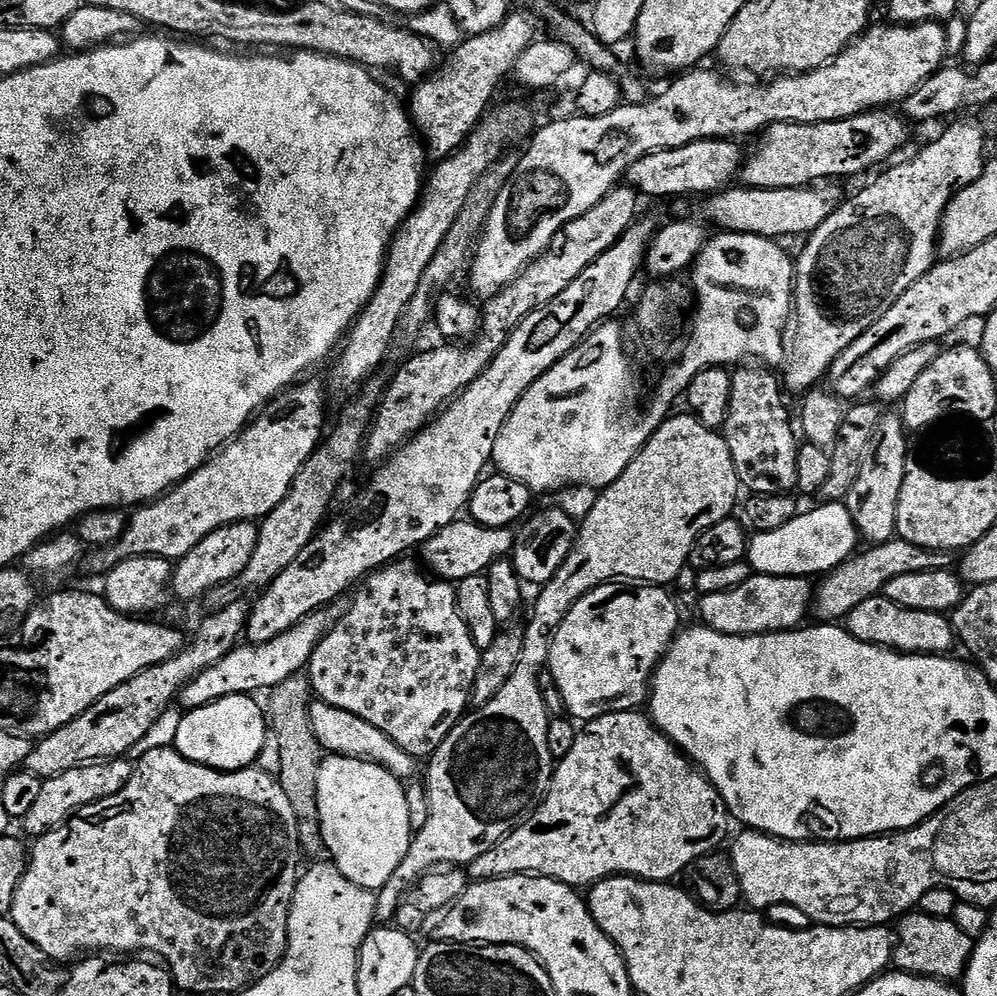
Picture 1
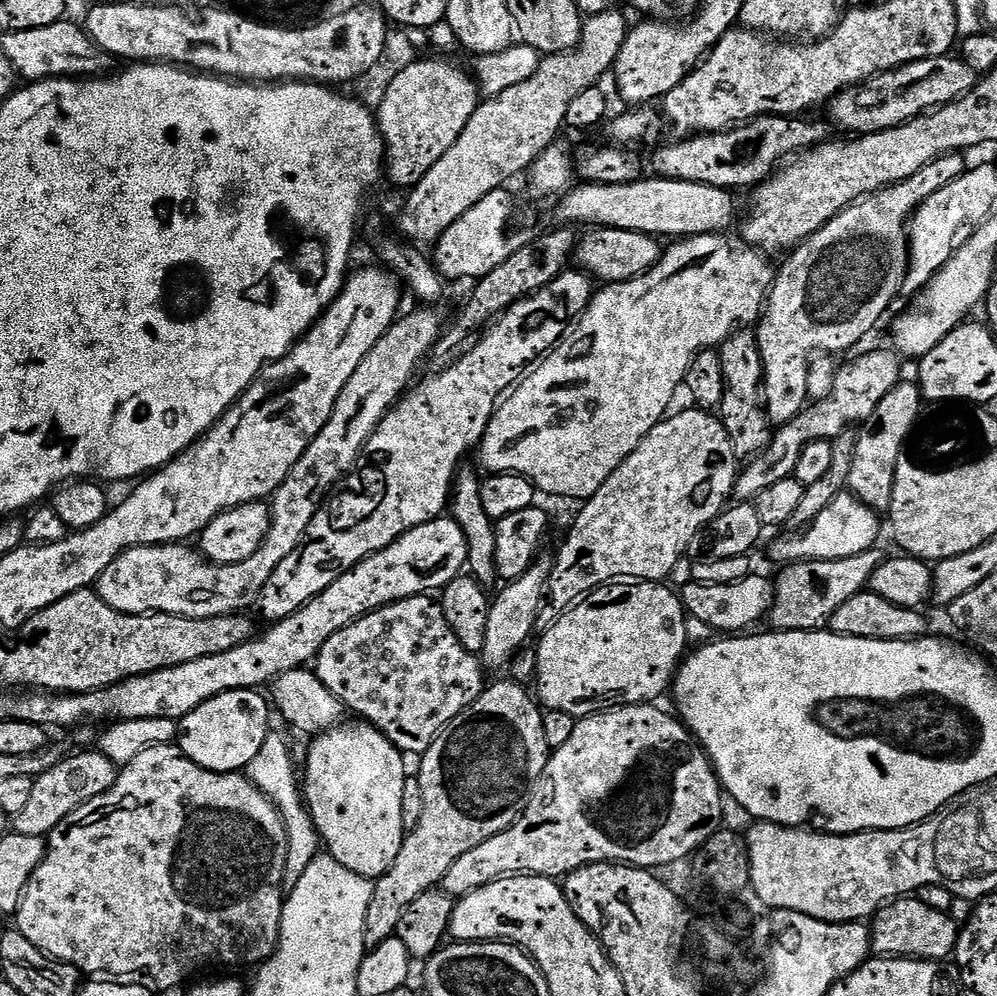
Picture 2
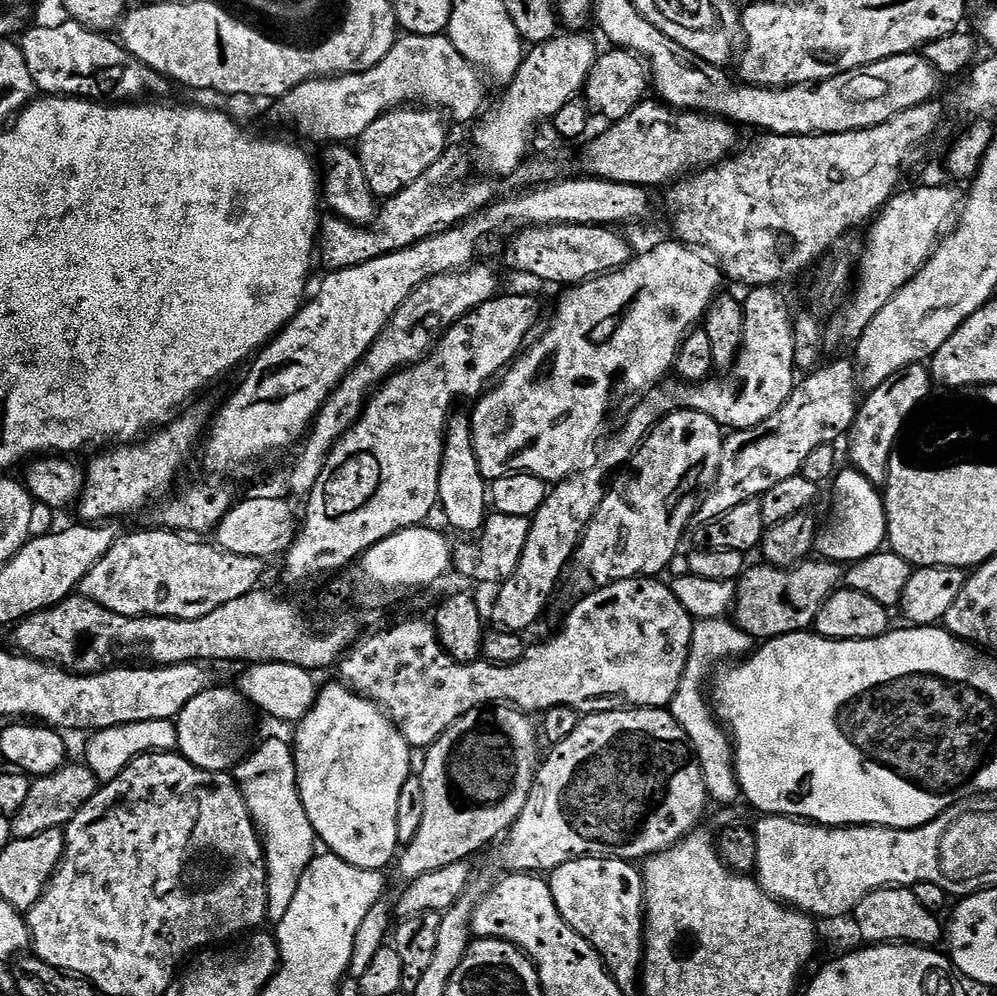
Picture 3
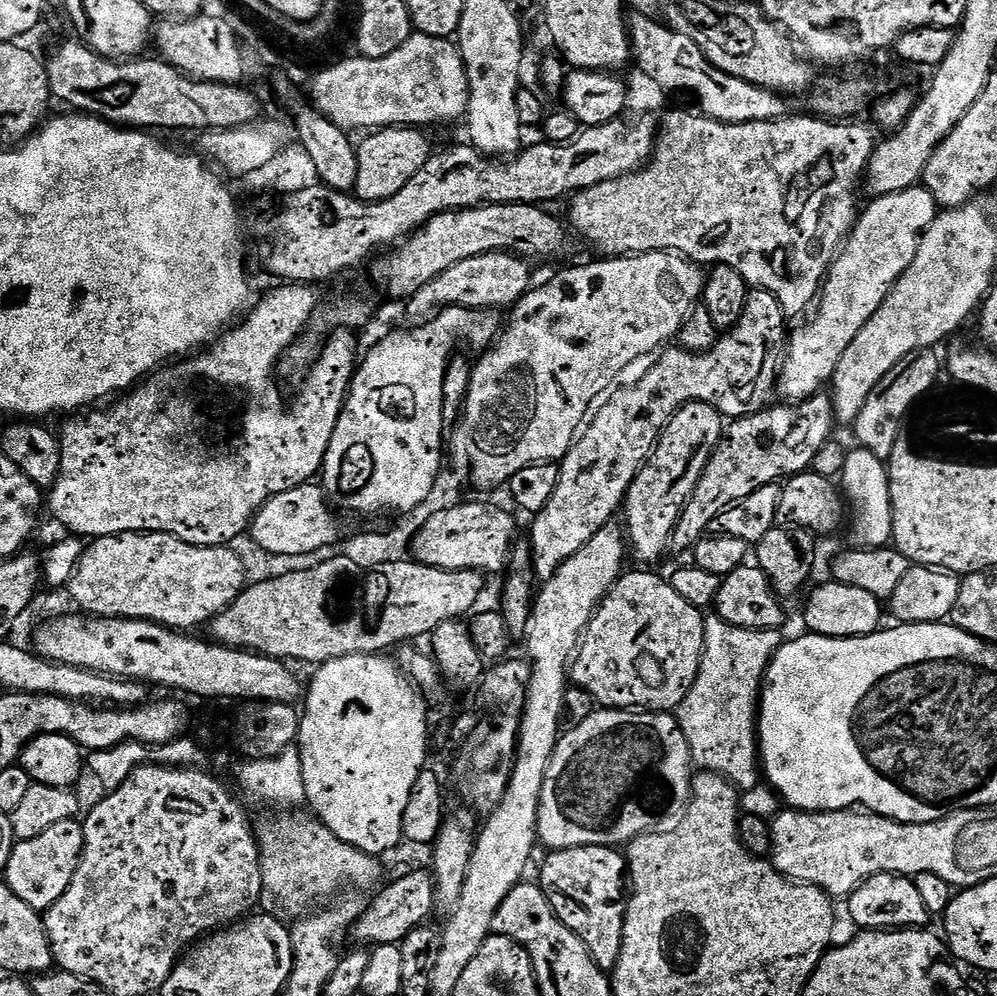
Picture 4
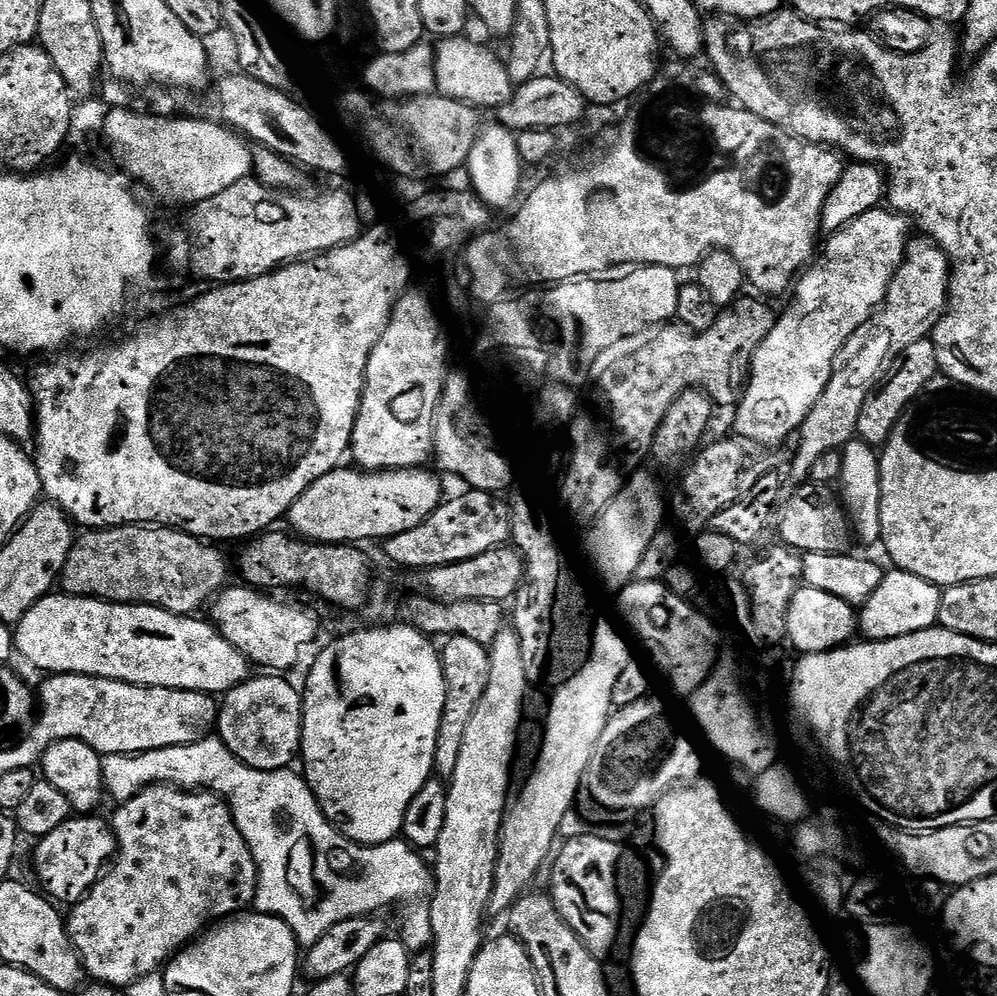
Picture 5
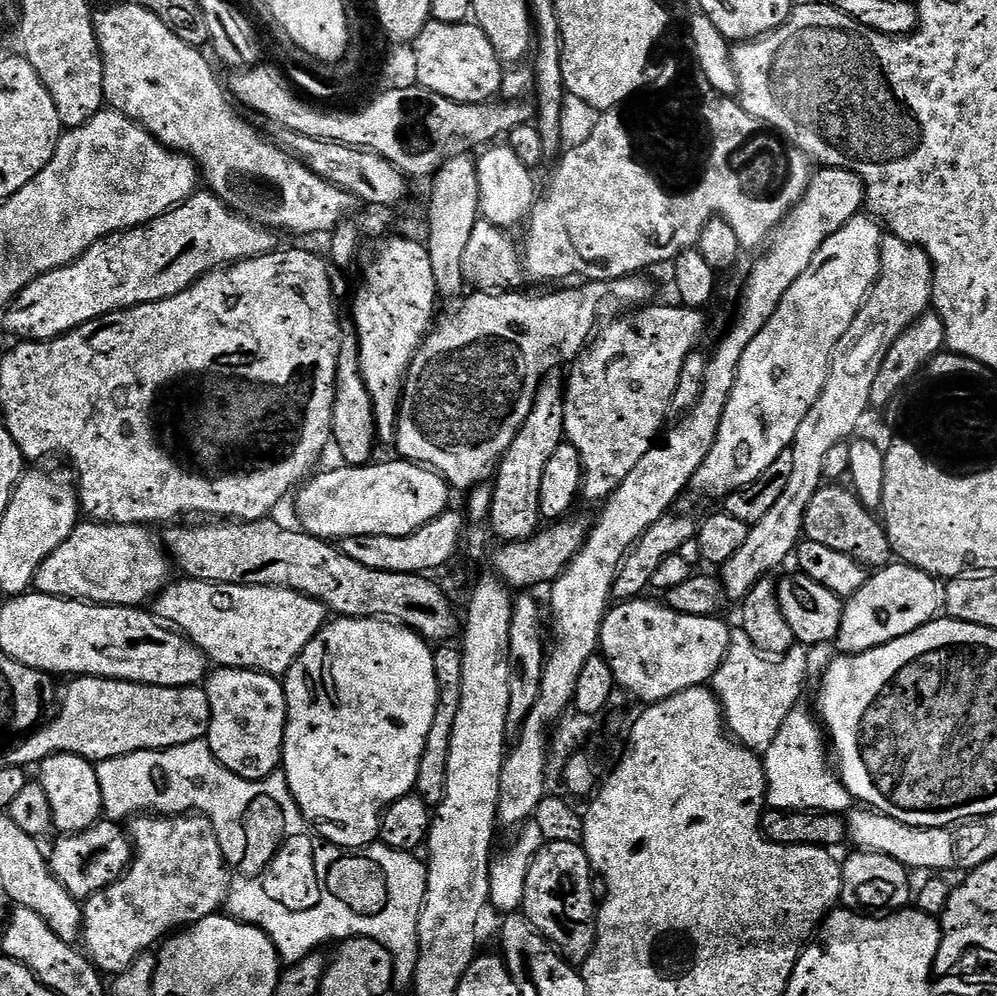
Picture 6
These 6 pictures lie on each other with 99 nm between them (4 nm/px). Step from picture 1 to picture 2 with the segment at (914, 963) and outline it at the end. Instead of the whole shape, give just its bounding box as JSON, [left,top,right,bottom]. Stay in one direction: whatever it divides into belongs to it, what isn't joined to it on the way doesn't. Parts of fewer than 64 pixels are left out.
[870,898,961,962]

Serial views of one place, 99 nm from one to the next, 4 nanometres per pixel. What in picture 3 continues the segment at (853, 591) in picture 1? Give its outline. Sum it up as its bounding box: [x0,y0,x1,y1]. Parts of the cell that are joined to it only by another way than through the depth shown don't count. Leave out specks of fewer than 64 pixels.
[734,558,845,642]

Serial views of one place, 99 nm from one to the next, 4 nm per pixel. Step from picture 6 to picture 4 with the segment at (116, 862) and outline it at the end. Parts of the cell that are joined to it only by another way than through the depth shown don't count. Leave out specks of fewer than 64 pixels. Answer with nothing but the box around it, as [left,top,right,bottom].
[2,819,83,914]

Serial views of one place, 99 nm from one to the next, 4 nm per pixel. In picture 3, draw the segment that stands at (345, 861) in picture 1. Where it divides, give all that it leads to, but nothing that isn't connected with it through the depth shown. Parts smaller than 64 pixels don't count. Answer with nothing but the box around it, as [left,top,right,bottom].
[294,682,414,870]

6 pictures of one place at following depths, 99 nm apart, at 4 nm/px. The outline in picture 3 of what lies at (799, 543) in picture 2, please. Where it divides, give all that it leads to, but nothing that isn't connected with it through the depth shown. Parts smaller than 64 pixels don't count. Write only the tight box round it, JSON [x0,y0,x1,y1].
[818,466,888,566]

